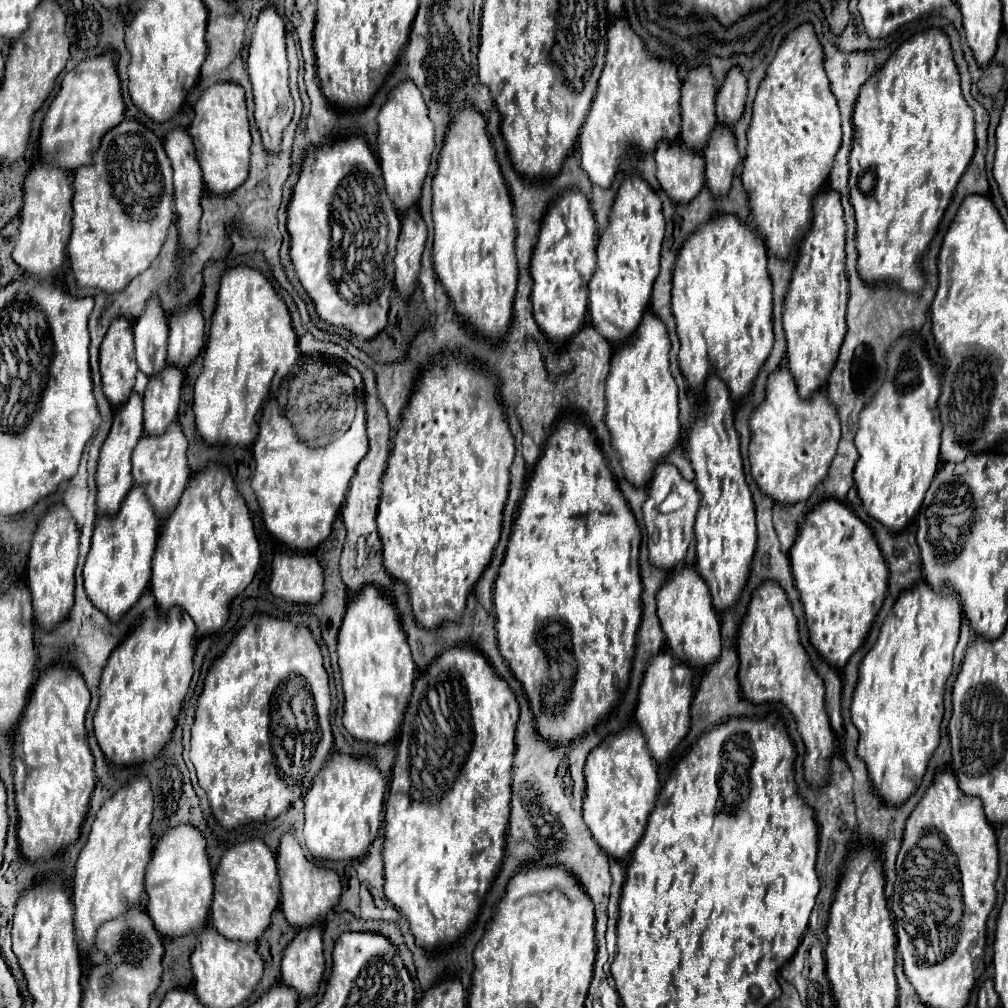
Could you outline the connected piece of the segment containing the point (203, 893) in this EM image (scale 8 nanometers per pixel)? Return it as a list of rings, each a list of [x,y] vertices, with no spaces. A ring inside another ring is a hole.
[[[194,824],[172,828],[158,840],[144,878],[148,904],[146,914],[162,936],[184,936],[202,926],[212,902],[212,866],[206,856],[206,838]]]

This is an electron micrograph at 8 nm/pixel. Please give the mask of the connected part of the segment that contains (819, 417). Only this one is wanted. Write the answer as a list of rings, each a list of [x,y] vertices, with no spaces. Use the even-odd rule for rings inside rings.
[[[782,362],[778,366],[778,372],[772,372],[772,376],[766,382],[764,404],[760,404],[758,410],[750,414],[750,432],[752,436],[750,436],[748,458],[750,458],[750,474],[754,482],[774,502],[796,504],[800,500],[806,500],[814,492],[816,484],[820,484],[822,478],[826,476],[828,466],[832,464],[838,442],[840,442],[840,420],[838,420],[834,404],[822,392],[814,392],[812,398],[802,400],[796,390],[792,374]]]

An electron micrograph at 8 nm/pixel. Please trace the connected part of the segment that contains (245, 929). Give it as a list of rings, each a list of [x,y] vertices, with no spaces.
[[[246,840],[224,852],[214,876],[212,902],[212,924],[222,936],[236,942],[256,942],[270,924],[270,914],[278,906],[278,900],[276,856],[262,840]]]

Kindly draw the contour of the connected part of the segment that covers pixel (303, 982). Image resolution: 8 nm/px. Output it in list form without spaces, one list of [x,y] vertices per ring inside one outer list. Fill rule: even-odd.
[[[300,928],[282,956],[282,982],[300,996],[314,996],[324,974],[322,928]]]

